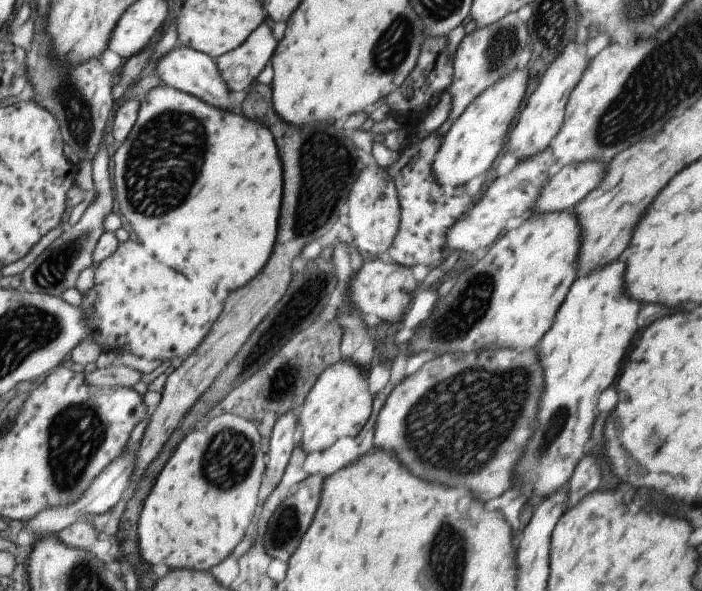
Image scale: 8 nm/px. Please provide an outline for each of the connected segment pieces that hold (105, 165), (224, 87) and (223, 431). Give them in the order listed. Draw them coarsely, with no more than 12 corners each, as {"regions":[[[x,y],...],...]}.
{"regions":[[[109,154],[92,162],[97,196],[24,270],[22,289],[60,297],[94,263],[113,212]],[[178,46],[158,60],[165,85],[229,110],[215,58]],[[223,413],[145,500],[147,567],[211,570],[258,518],[261,432]]]}

